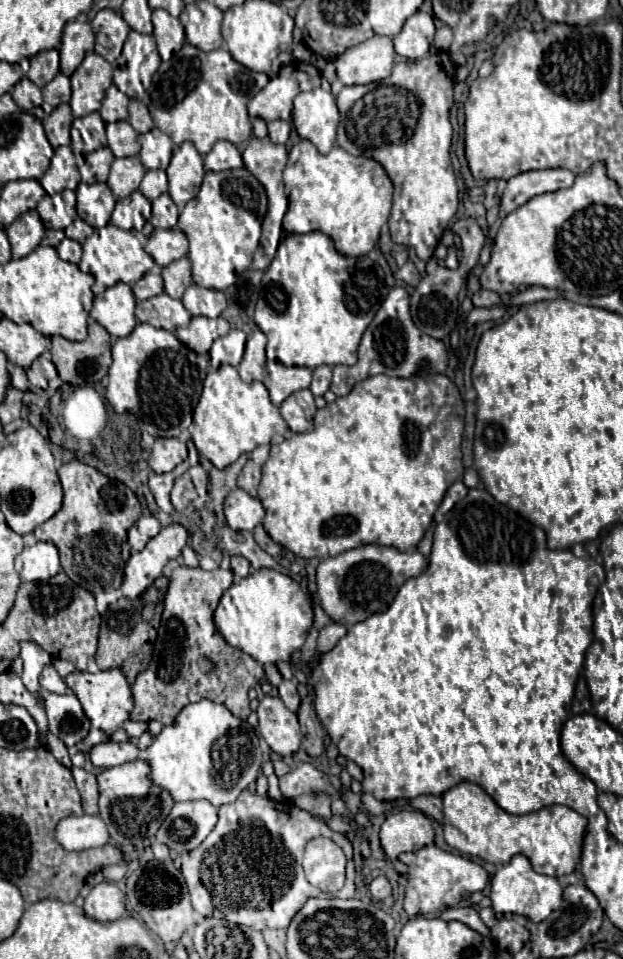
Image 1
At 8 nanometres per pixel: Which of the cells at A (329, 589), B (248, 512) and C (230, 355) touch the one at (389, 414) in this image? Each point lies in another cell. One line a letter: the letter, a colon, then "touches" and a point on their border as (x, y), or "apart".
A: touches (368, 544)
B: touches (263, 508)
C: apart

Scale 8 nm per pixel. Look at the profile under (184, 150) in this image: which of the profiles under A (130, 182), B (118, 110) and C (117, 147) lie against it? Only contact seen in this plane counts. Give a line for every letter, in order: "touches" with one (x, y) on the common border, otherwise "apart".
A: apart
B: apart
C: apart

